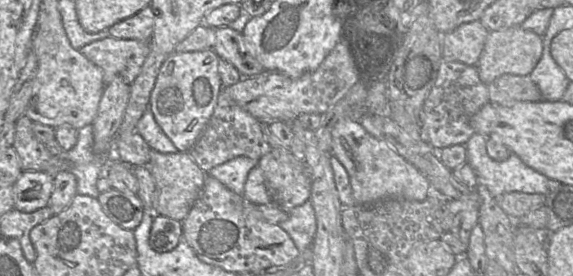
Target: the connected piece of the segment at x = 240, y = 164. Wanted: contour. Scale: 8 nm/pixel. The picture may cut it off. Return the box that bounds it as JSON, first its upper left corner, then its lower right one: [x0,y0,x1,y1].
[207,156,258,195]

